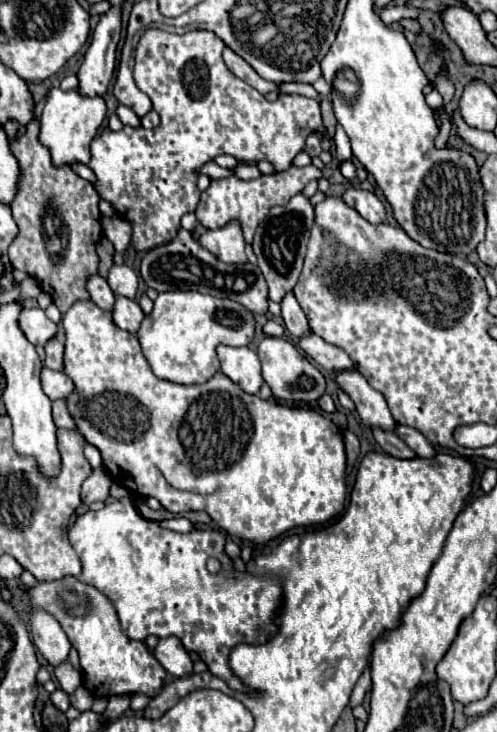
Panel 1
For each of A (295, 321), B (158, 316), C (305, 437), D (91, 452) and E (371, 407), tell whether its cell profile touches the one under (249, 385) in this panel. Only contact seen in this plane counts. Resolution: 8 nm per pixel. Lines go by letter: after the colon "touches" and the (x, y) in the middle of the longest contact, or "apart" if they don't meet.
A: apart
B: touches (226, 345)
C: touches (236, 383)
D: apart
E: apart

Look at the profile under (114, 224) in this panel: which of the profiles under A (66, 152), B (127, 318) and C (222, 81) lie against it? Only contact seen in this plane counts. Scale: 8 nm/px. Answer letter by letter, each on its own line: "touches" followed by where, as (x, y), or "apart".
A: apart
B: apart
C: touches (130, 225)

